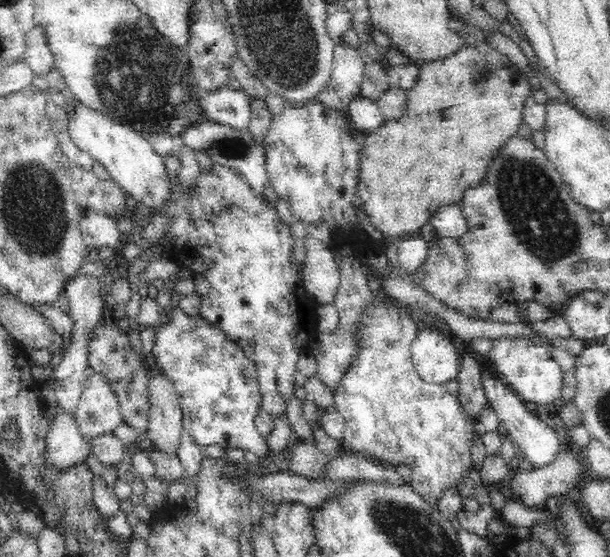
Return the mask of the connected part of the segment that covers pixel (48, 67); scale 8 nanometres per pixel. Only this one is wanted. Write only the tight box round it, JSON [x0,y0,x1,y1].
[24,26,55,77]

